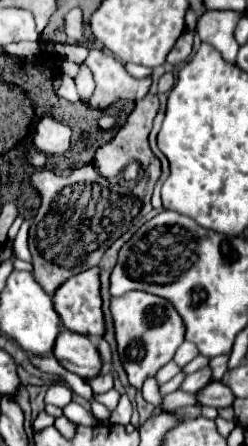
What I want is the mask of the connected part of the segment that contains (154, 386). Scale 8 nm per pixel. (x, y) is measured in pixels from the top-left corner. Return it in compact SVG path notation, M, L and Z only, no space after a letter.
M147 378L145 384L143 384L143 388L141 388L141 392L143 392L143 398L145 398L147 402L151 402L153 406L159 406L159 404L161 404L159 384L155 382L155 378Z

